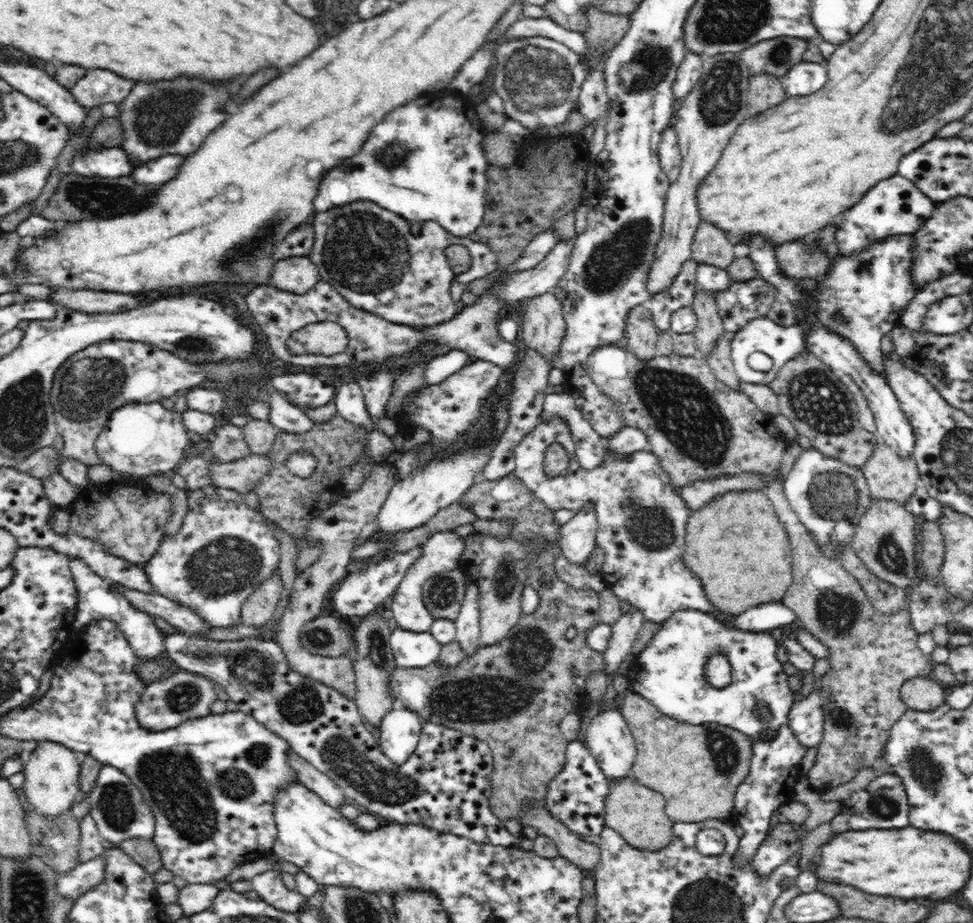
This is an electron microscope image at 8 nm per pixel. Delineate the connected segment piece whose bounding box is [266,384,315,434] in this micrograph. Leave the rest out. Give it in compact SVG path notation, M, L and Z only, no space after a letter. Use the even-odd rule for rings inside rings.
M266 385L271 394L269 421L275 428L288 433L300 434L310 430L313 422L302 409L286 402L273 388Z

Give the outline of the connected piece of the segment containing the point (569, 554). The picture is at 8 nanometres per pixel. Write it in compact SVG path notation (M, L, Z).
M585 507L559 526L560 554L574 566L584 566L595 550L597 520L592 507Z

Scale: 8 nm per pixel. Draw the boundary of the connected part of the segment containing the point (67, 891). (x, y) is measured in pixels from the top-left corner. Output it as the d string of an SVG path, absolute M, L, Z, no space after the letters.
M92 858L88 862L78 863L74 869L66 874L57 874L55 878L55 890L64 898L74 898L85 893L92 886L98 885L103 880L103 858Z

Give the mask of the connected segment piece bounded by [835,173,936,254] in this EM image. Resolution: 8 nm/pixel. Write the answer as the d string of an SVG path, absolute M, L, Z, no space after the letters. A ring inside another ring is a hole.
M893 174L886 180L877 182L860 198L858 204L846 210L837 220L838 232L835 243L843 254L860 254L866 245L882 242L886 236L916 234L918 228L932 214L936 203L930 200L914 182Z

